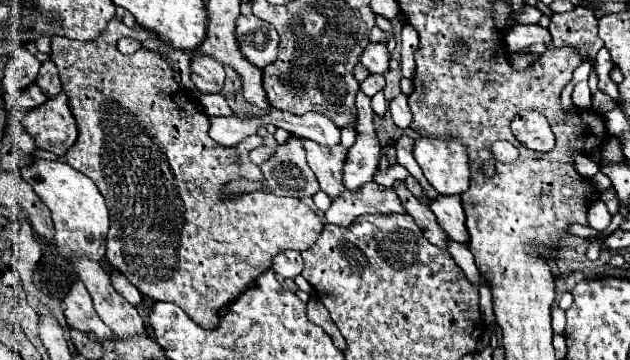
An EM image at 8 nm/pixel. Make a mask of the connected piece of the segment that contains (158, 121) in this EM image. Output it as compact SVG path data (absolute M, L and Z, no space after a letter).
M114 16L110 22L108 22L108 28L98 36L94 38L92 42L78 42L78 40L68 40L64 36L52 36L52 62L58 66L58 72L60 72L60 80L62 80L62 90L68 94L70 98L70 108L72 108L72 114L76 118L76 124L78 124L78 140L74 142L74 146L68 148L64 160L74 166L76 170L80 170L82 174L86 174L88 178L94 180L94 184L98 186L100 194L106 198L106 206L110 210L110 232L108 232L108 238L106 238L106 258L108 262L120 270L144 296L152 298L152 300L166 300L166 302L172 302L176 306L180 306L196 324L204 326L204 328L212 328L216 326L218 322L218 312L228 306L230 302L234 302L244 290L250 288L250 284L256 282L256 278L268 270L272 266L272 258L274 254L278 254L280 250L308 250L318 234L322 232L322 222L318 220L318 216L314 214L312 208L308 208L302 200L296 200L296 198L280 198L280 196L274 196L270 192L262 192L262 190L256 190L256 192L244 192L244 194L238 194L238 196L222 196L222 188L226 184L230 184L232 180L238 180L238 178L246 178L246 180L260 180L260 168L256 164L250 162L248 158L248 152L254 150L256 146L262 144L262 138L246 138L242 140L240 144L236 146L222 146L218 142L214 142L208 134L210 130L210 118L208 114L200 112L200 104L194 102L194 98L190 94L186 94L186 90L174 80L174 68L172 64L160 54L160 52L152 52L148 48L140 48L136 50L132 56L124 56L120 50L118 50L118 40L120 38L134 38L134 40L156 40L158 44L166 44L170 46L168 42L160 40L154 32L142 28L142 26L134 26L134 28L128 28L118 16Z

